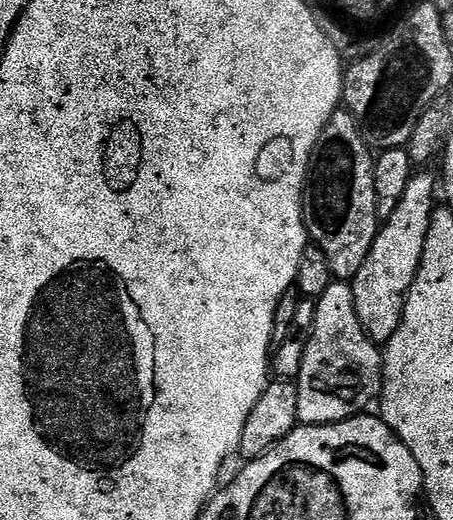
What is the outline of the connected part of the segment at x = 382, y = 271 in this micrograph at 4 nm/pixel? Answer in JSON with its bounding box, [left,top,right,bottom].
[350,174,437,345]

